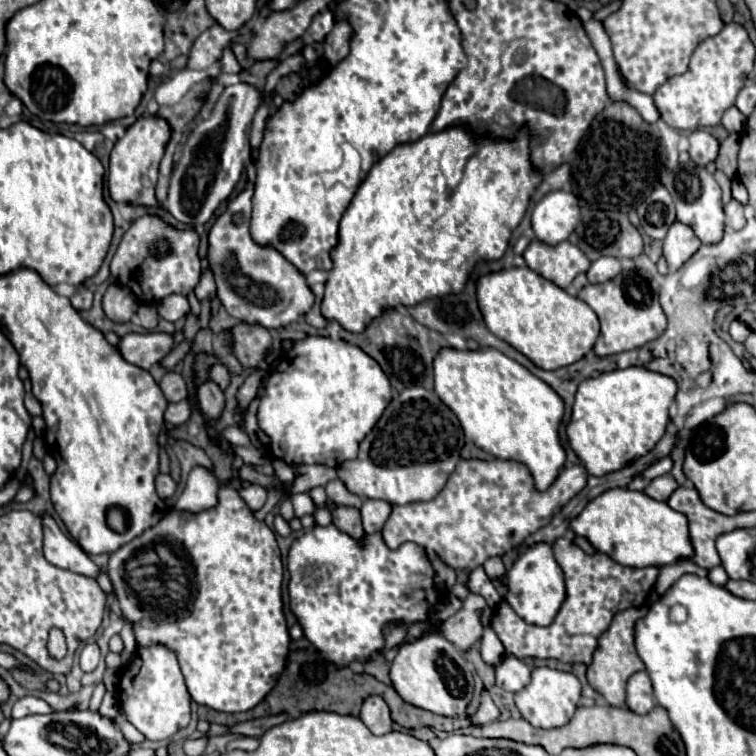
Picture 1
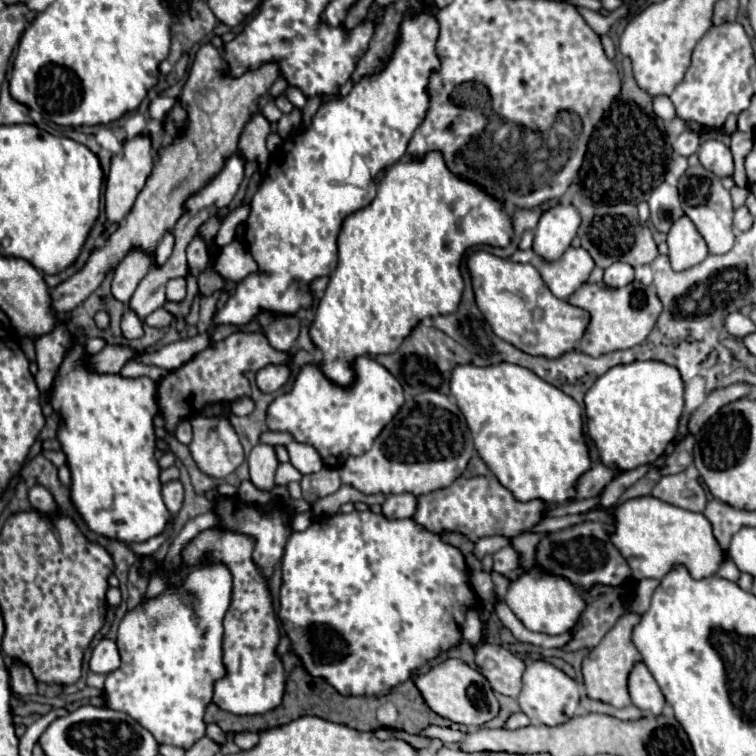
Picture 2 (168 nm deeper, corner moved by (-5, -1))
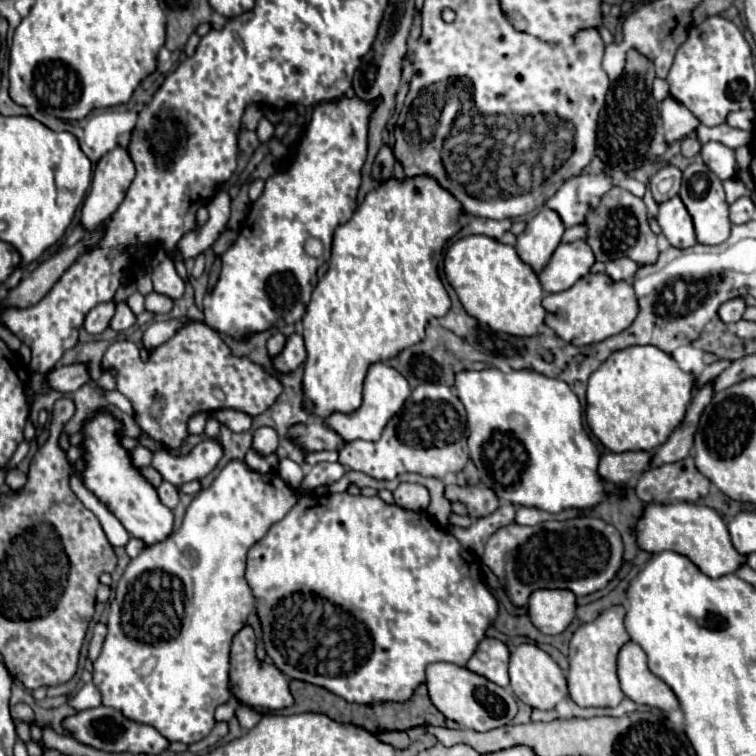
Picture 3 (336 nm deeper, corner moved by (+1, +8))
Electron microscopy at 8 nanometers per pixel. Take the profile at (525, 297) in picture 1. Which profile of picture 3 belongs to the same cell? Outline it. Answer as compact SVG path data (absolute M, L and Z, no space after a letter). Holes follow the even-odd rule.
M486 235L458 239L446 251L444 271L466 311L480 323L514 337L538 335L538 329L546 319L546 309L542 307L544 291L536 271L520 259L512 245L504 245Z

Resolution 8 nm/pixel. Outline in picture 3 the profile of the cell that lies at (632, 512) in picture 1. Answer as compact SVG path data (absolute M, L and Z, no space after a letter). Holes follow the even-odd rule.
M698 503L644 505L644 511L636 521L636 543L642 551L652 555L666 549L686 555L708 577L722 577L726 573L734 573L738 565L746 561L746 557L742 557L732 547L726 523L720 517L720 513Z

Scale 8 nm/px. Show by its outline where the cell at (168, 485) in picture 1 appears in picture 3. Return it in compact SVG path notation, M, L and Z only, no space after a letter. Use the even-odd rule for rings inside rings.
M162 481L162 485L160 485L156 491L158 491L158 497L160 497L160 501L162 501L166 507L174 509L174 507L178 505L178 489L176 489L172 483L166 483L166 481Z

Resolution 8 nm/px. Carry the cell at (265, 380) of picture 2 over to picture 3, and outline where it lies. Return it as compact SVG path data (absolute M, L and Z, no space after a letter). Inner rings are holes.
M294 333L288 337L284 349L276 357L272 357L272 365L278 373L286 375L286 373L292 373L298 365L302 365L304 359L306 359L306 349L304 349L302 335Z

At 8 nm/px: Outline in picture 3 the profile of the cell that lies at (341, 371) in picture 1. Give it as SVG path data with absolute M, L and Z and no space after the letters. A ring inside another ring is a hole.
M378 361L368 367L366 379L364 379L364 391L362 391L362 405L354 409L352 413L338 413L338 411L330 413L328 417L324 417L324 423L328 425L328 429L338 433L344 441L356 441L356 439L378 441L384 425L388 423L392 415L400 411L408 395L410 395L408 381L398 371L394 371L390 365Z

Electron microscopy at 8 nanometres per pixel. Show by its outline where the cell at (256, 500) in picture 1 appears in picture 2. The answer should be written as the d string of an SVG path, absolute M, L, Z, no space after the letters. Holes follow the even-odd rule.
M256 444L248 456L250 466L250 480L260 490L272 490L274 488L274 472L278 468L274 446L268 444Z

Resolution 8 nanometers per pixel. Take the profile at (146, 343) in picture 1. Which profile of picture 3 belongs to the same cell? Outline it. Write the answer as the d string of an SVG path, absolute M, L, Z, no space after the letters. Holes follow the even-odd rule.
M72 363L72 365L56 367L56 369L52 369L48 381L50 381L52 389L58 389L62 393L76 391L78 387L82 387L84 383L90 381L90 369L86 363Z

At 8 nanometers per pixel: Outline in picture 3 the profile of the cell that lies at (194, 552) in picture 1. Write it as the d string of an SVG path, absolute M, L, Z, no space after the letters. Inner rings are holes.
M244 625L242 631L238 631L238 635L234 635L234 639L232 639L230 691L234 693L234 697L240 703L252 705L252 707L266 707L270 711L276 711L276 709L282 709L282 707L288 707L294 703L290 689L288 689L286 675L282 675L282 671L278 671L278 667L274 667L274 663L266 663L256 657L256 635L250 625Z

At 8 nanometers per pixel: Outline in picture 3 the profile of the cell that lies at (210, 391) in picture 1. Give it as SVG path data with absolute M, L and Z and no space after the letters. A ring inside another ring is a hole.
M204 437L204 441L200 441L186 457L176 457L170 453L156 451L152 467L160 471L164 481L170 481L172 485L180 487L186 481L202 479L204 475L208 475L222 459L222 453L224 449L220 441Z

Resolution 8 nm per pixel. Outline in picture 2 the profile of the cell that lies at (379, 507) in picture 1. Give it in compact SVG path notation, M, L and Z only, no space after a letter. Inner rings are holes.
M404 492L404 494L388 496L386 502L382 504L382 512L388 518L410 518L416 514L416 506L418 506L418 498L410 492Z

